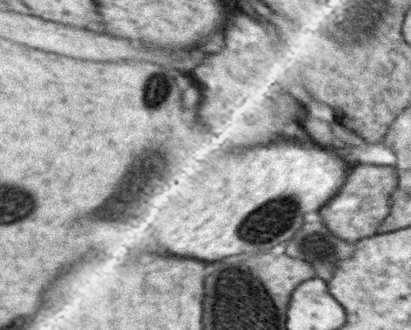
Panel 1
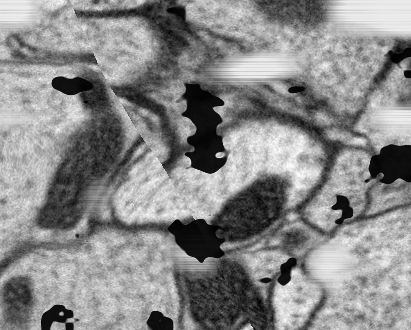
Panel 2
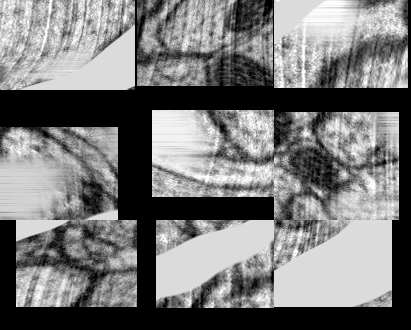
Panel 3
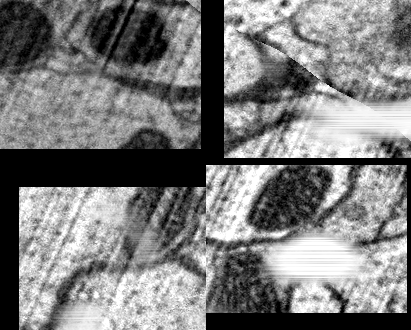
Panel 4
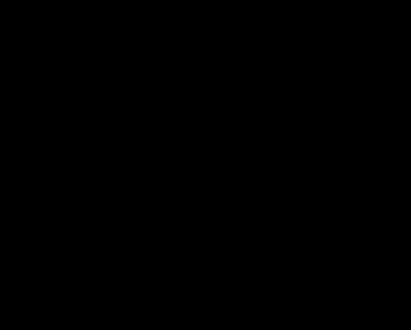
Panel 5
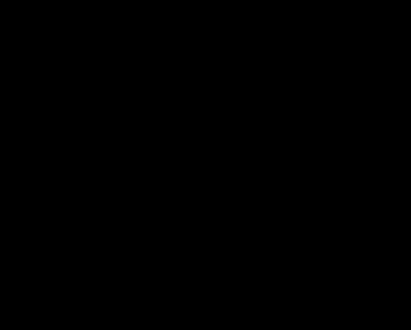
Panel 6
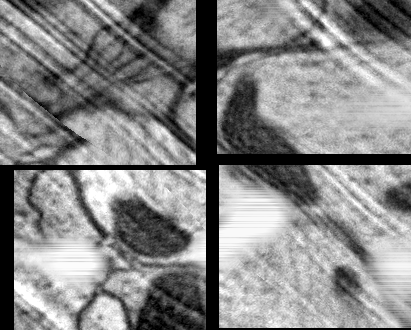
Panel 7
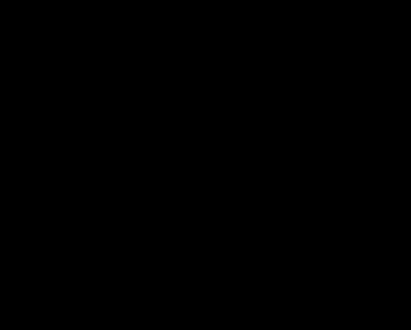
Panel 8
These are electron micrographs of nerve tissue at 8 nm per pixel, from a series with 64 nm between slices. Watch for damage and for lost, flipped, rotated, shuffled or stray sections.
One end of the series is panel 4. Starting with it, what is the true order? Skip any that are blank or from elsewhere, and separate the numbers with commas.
4, 7, 2, 1, 3

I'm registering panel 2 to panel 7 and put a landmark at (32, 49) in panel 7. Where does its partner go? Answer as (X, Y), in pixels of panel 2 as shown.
(310, 58)

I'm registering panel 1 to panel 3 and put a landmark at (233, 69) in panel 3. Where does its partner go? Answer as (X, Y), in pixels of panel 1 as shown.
(234, 285)

